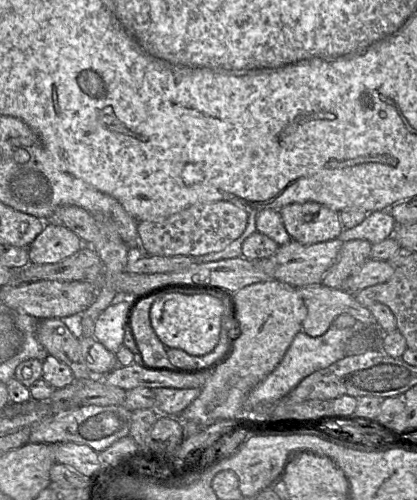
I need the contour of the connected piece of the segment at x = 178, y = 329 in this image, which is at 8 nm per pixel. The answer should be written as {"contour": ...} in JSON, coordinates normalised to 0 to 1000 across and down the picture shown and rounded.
{"contour":[[[427,584],[391,590],[374,600],[357,632],[369,664],[398,696],[432,698],[460,712],[487,712],[547,676],[542,648],[556,624],[554,602],[520,588]]]}

